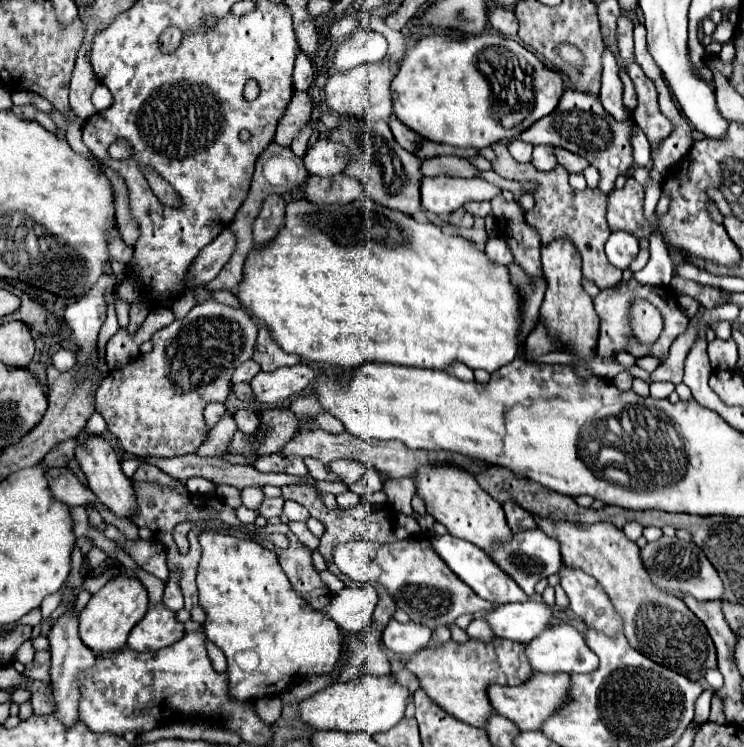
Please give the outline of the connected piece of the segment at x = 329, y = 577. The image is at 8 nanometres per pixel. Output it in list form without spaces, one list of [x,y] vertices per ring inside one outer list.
[[[328,570],[320,572],[320,578],[322,578],[322,582],[328,586],[328,590],[330,590],[332,594],[338,594],[338,592],[344,588],[342,580],[338,580],[338,578],[336,578],[332,572],[328,572]]]

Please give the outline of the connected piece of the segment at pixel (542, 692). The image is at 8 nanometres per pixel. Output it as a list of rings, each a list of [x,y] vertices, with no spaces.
[[[532,674],[532,678],[522,684],[522,686],[498,686],[494,684],[492,688],[488,688],[488,698],[494,706],[494,710],[500,716],[510,718],[520,730],[540,730],[544,720],[548,720],[548,716],[556,714],[556,710],[560,710],[564,706],[564,702],[568,702],[568,690],[570,690],[572,682],[568,674]]]

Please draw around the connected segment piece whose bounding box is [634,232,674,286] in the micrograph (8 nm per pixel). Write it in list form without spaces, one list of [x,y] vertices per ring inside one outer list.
[[[658,232],[650,238],[650,262],[634,274],[634,278],[642,284],[656,284],[656,286],[668,286],[674,276],[674,262],[668,244],[662,240]]]

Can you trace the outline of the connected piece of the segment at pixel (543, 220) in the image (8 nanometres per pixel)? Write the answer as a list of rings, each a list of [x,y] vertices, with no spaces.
[[[494,144],[492,150],[496,152],[496,160],[492,162],[492,170],[500,174],[502,178],[508,180],[534,180],[540,182],[540,188],[534,192],[536,196],[536,206],[532,212],[526,212],[526,222],[540,234],[542,244],[550,244],[552,240],[558,238],[568,238],[572,244],[578,248],[582,256],[582,274],[590,280],[596,282],[598,288],[608,288],[614,286],[616,282],[622,280],[622,270],[612,266],[604,254],[604,244],[610,236],[608,222],[604,220],[604,208],[608,206],[608,194],[600,190],[576,191],[568,184],[568,172],[562,166],[556,166],[552,172],[540,172],[534,170],[532,164],[522,164],[516,162],[506,146]]]

